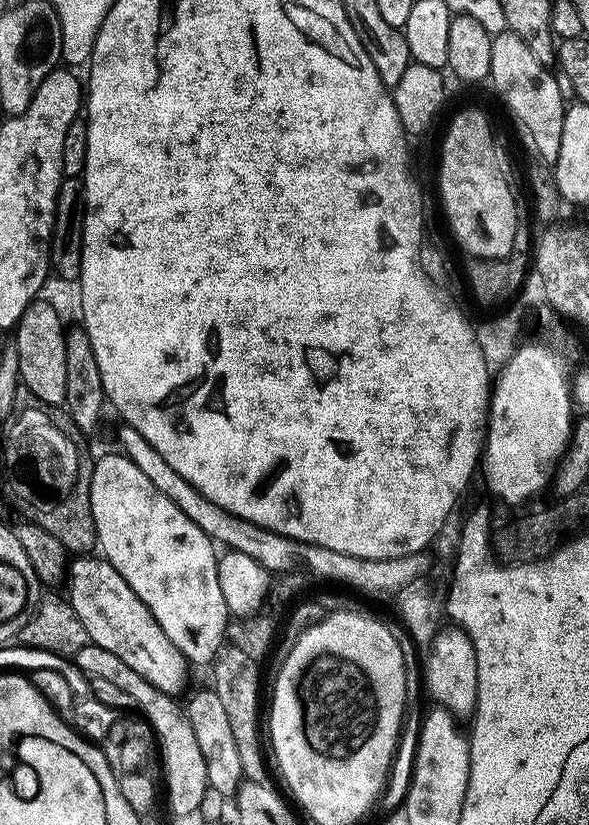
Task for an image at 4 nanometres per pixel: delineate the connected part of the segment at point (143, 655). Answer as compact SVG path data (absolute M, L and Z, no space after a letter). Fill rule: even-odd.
M76 558L70 564L70 583L67 585L66 599L71 604L74 614L86 626L86 634L91 643L102 646L102 650L110 650L110 654L122 658L130 670L142 674L150 686L162 690L162 694L176 698L188 684L188 661L166 638L166 630L158 626L154 614L130 590L126 578L114 570L109 560L97 558ZM72 584L72 585L71 585Z

